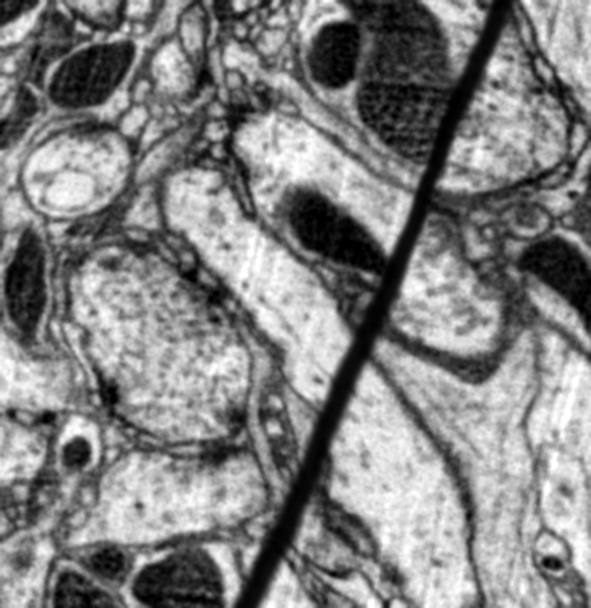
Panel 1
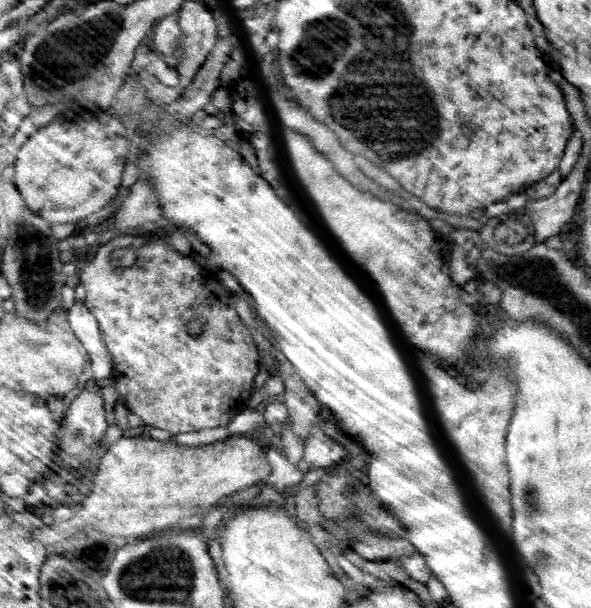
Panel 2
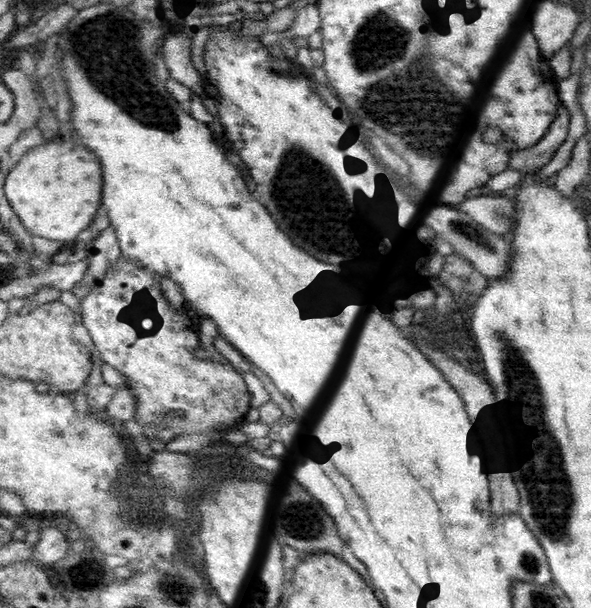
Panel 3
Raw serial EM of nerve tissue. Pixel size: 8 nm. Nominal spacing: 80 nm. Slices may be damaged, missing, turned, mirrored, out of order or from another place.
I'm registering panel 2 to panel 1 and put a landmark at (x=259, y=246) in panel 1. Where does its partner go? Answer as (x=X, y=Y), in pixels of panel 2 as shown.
(x=268, y=216)

